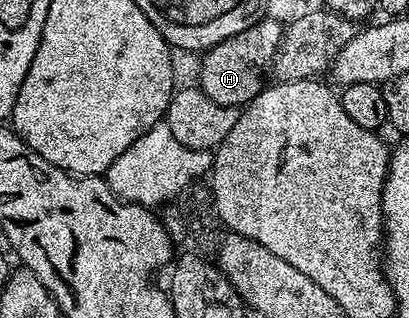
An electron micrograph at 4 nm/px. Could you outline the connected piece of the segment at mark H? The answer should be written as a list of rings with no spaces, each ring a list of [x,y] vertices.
[[[266,17],[256,20],[255,24],[245,31],[217,43],[202,54],[203,62],[199,65],[197,85],[205,95],[209,95],[209,99],[213,99],[213,103],[242,107],[249,104],[265,88],[263,76],[268,76],[271,62],[279,52],[285,28],[284,22]]]

